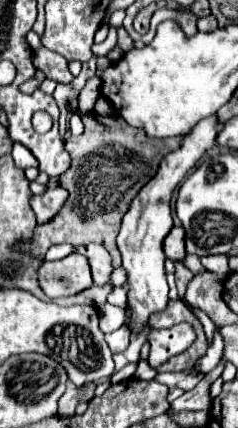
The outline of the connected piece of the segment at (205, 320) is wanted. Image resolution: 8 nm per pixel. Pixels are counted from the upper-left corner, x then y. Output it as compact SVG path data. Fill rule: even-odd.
M187 302L186 304L190 308L190 310L194 313L194 315L196 315L196 317L198 317L198 319L201 321L208 343L209 345L211 345L213 341L214 332L217 328L216 325L210 320L210 318L206 315L206 313L197 308L192 307Z

